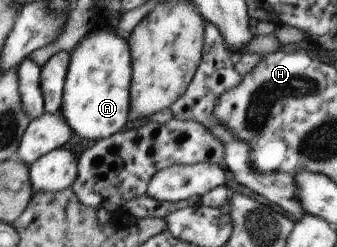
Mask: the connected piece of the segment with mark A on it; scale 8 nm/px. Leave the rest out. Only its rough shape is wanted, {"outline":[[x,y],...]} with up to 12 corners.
{"outline":[[88,32],[73,48],[62,116],[99,141],[132,119],[129,40]]}

